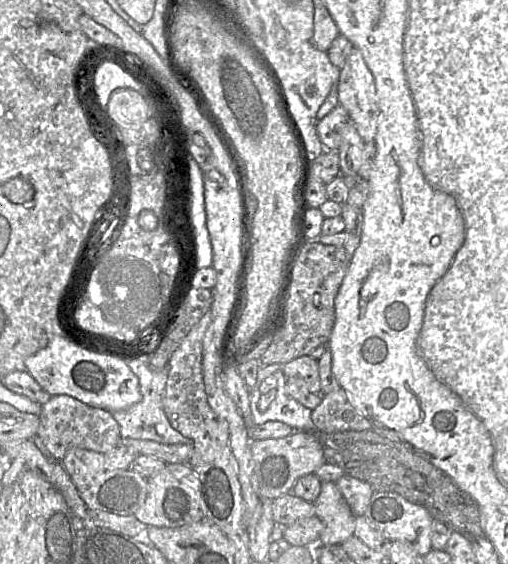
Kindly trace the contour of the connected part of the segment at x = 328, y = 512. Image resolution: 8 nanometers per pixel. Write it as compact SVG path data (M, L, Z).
M321 481L321 492L313 505L316 516L324 524L319 544L341 545L354 536L356 516L352 513L336 482Z

